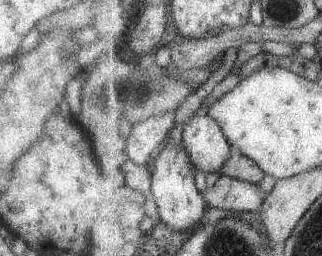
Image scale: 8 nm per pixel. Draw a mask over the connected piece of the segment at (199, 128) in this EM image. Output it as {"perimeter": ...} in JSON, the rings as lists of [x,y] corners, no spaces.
{"perimeter":[[[206,112],[196,113],[184,125],[182,145],[204,174],[222,170],[234,153],[220,123]]]}

